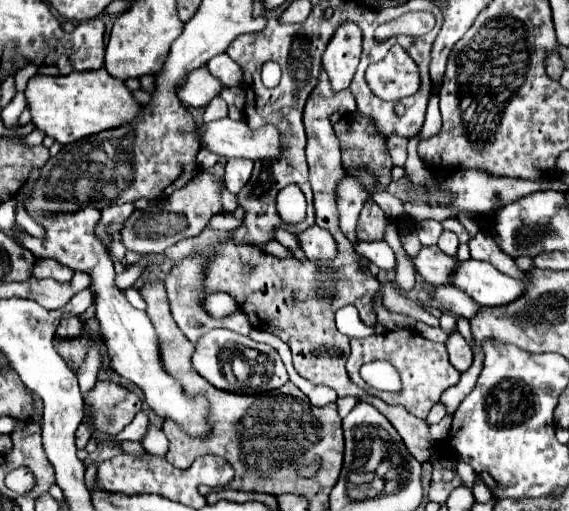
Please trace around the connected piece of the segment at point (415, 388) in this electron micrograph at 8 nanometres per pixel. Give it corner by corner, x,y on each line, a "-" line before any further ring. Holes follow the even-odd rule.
411,330
385,332
385,334
377,334
377,336
369,336
369,338
353,338
351,340
351,356
347,360
347,372
349,372
349,378
357,386
361,386
365,392
369,392
371,396
377,396
387,404
399,404
409,414
423,418
423,420
427,418
427,412
433,408
433,404
439,402
441,394
447,388
455,386
461,378
461,374
449,362
445,344
435,344
435,342
431,342
-
373,360
389,360
397,368
397,372
401,374
401,382
403,382
405,390
401,390
399,394
393,394
393,392
381,392
381,390
369,388
363,382
363,378
359,376
359,368
367,362
373,362

